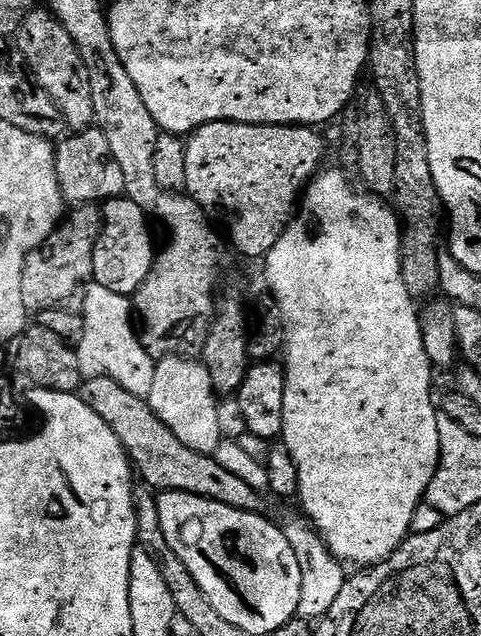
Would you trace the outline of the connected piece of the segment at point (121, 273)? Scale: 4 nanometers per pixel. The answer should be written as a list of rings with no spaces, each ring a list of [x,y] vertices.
[[[126,197],[111,199],[105,203],[101,214],[103,229],[94,246],[92,280],[113,293],[134,296],[136,289],[147,280],[152,271],[157,254],[147,225],[148,216],[136,202]]]

